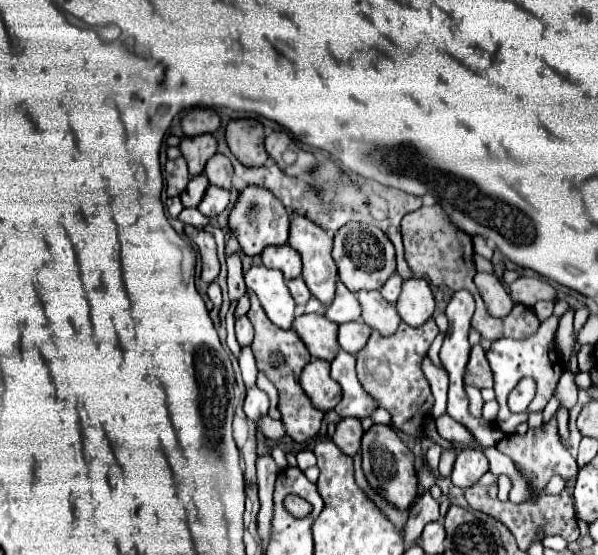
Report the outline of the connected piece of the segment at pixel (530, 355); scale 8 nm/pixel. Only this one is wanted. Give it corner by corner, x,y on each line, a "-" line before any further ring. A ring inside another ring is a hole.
551,315
549,319
545,319
541,323
541,327
539,327
539,331
535,335
531,335
531,337
527,337
523,341
499,339
499,341
493,341
491,349
487,351
487,359
489,359
489,365
491,365
493,377
495,377
495,393
497,393
497,401
499,401
499,413
497,413
495,423
507,435
515,433
517,425
527,421
527,413
515,415
515,413
511,413
507,409
507,395
523,377
535,377
535,381
537,381
537,397
529,405
529,413
531,411
541,411
547,405
547,401
551,399
551,395
553,395
553,391
557,387
559,373
561,373
561,361
559,361
559,355
557,355
557,377
555,377
555,361
551,359
551,349
553,349
553,337
555,337
557,323
559,323
559,319
555,315

